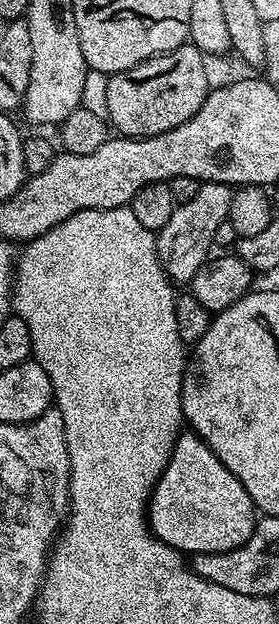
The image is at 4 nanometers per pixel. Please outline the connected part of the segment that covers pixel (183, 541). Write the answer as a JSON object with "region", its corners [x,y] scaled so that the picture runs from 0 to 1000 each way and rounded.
{"region":[[[667,689],[624,710],[609,737],[552,774],[530,809],[530,838],[552,859],[634,885],[814,885],[889,869],[918,838],[918,816],[860,766],[760,728],[713,699]]]}

